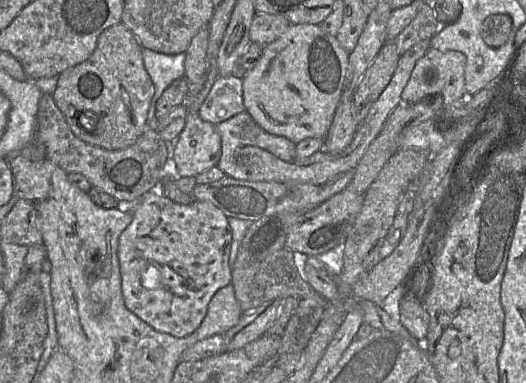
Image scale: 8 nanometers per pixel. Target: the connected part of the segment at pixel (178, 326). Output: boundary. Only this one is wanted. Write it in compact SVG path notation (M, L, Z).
M159 190L144 194L132 210L133 220L121 233L118 246L125 305L155 330L185 337L201 325L214 294L231 283L228 218L210 202L179 204Z

